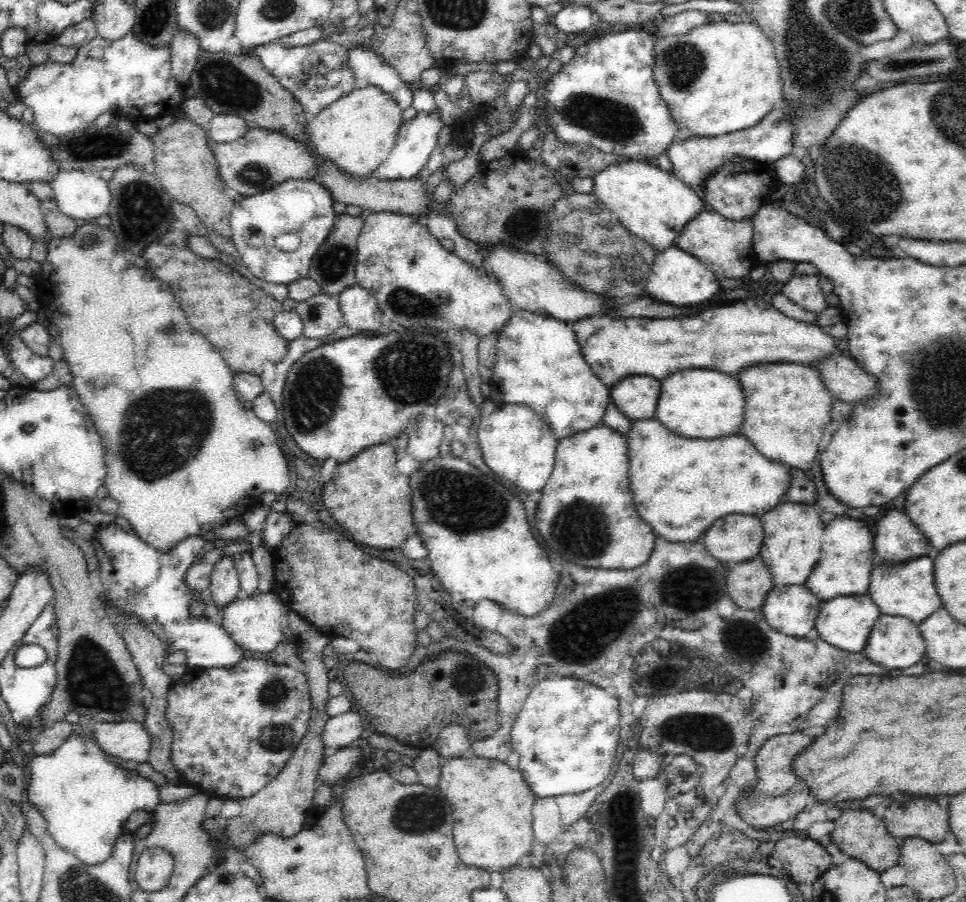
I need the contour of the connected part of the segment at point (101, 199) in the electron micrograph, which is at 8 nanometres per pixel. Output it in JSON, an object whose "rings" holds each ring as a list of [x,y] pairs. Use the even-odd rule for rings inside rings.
{"rings":[[[60,171],[49,185],[59,209],[78,222],[90,223],[102,214],[109,214],[110,187],[97,171]]]}

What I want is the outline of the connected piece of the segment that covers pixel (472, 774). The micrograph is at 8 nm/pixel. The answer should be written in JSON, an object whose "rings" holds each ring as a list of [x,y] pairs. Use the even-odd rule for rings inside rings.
{"rings":[[[454,758],[444,762],[441,768],[441,775],[438,788],[446,795],[448,802],[451,804],[452,812],[454,812],[454,840],[456,840],[456,848],[460,852],[460,858],[464,860],[464,864],[468,866],[478,866],[484,868],[488,872],[500,872],[512,864],[516,864],[522,856],[530,855],[535,838],[533,835],[533,808],[535,806],[536,796],[532,789],[528,788],[528,784],[524,783],[523,774],[519,771],[518,767],[513,767],[498,760],[490,760],[486,758]]]}

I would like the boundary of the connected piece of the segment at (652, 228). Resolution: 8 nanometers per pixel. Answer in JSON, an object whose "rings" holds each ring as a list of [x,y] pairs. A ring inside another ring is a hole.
{"rings":[[[619,161],[599,172],[593,181],[596,198],[612,211],[624,228],[652,245],[656,252],[676,247],[684,227],[705,208],[705,203],[688,185],[648,161]]]}

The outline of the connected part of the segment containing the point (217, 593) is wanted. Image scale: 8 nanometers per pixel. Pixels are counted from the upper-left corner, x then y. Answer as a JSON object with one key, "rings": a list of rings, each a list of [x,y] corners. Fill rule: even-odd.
{"rings":[[[229,555],[218,558],[211,572],[211,583],[207,595],[211,595],[212,601],[216,602],[222,610],[236,598],[240,598],[240,592],[235,560]]]}

